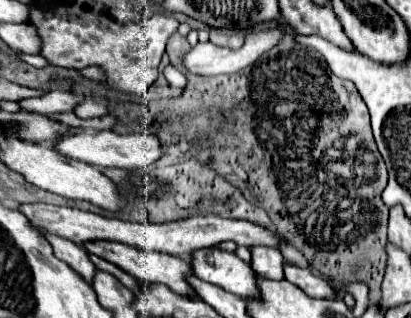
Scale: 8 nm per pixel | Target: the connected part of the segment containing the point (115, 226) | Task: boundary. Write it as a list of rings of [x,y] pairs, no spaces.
[[[22,203],[16,207],[20,213],[26,215],[26,219],[40,231],[54,233],[58,237],[64,237],[76,245],[84,245],[90,239],[108,239],[108,241],[118,241],[126,245],[134,245],[140,249],[154,249],[154,251],[166,251],[170,255],[184,257],[192,249],[202,249],[202,247],[212,247],[220,241],[234,241],[238,247],[274,247],[280,249],[284,243],[284,237],[278,231],[254,225],[250,221],[236,221],[236,219],[222,219],[216,215],[198,215],[194,219],[184,219],[178,223],[130,223],[130,221],[120,221],[120,219],[108,219],[90,211],[74,209],[74,207],[60,207],[60,205],[50,205],[50,203]]]

